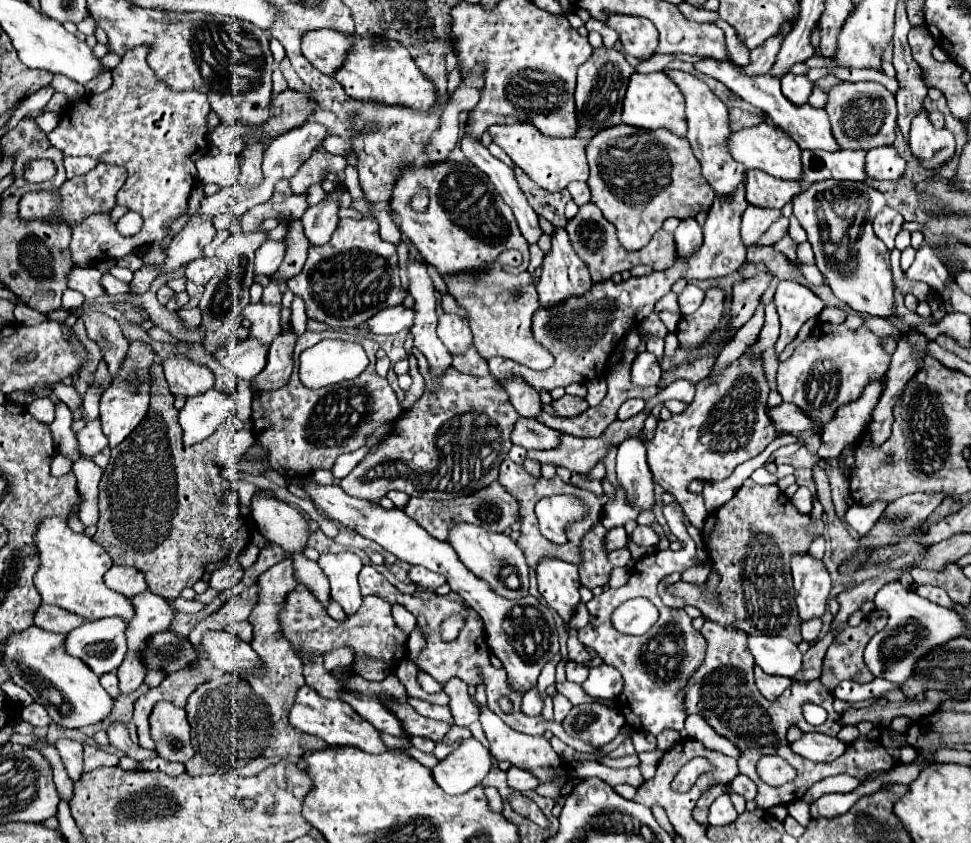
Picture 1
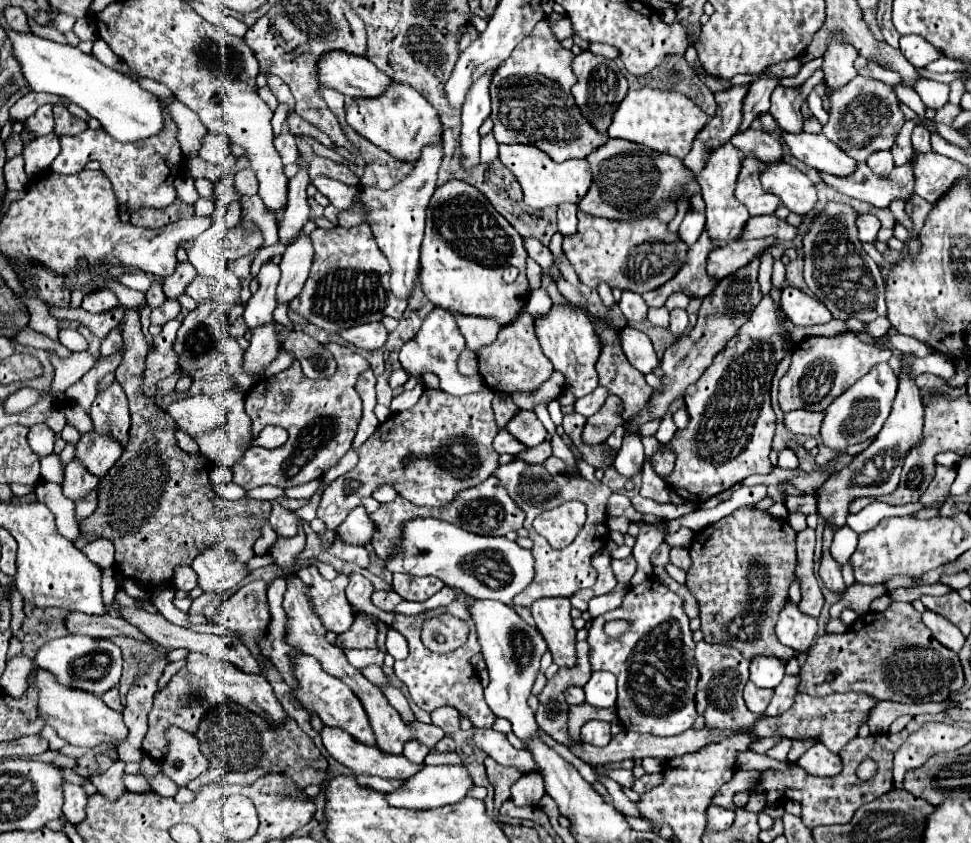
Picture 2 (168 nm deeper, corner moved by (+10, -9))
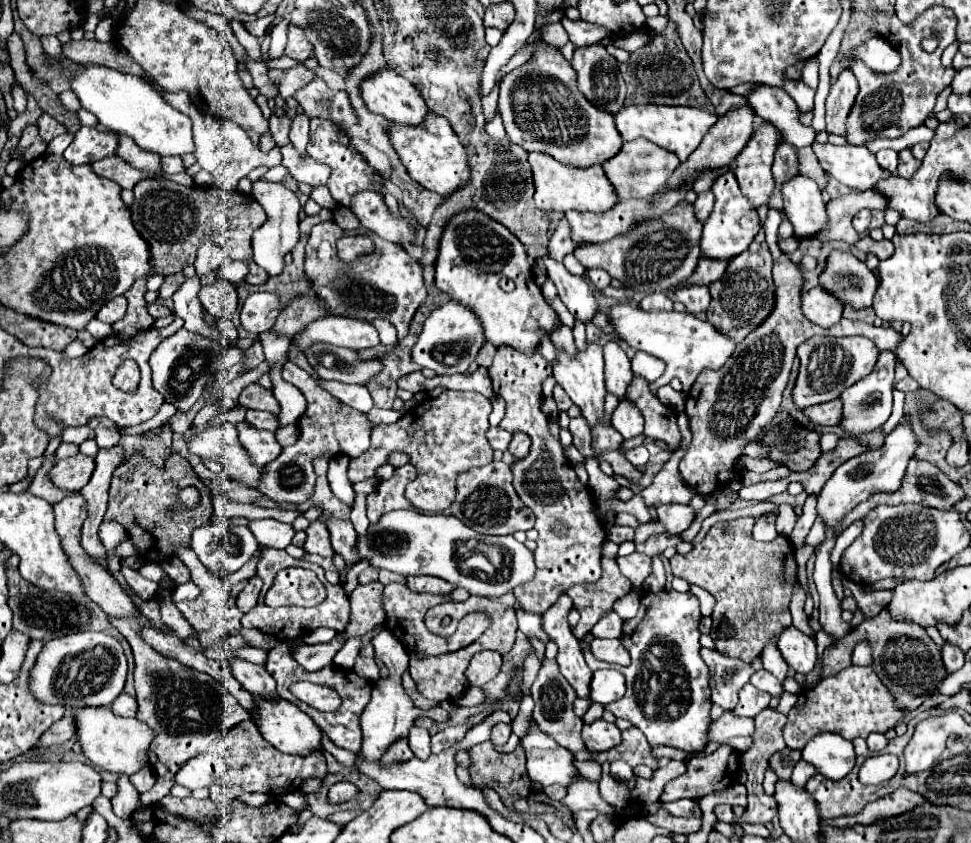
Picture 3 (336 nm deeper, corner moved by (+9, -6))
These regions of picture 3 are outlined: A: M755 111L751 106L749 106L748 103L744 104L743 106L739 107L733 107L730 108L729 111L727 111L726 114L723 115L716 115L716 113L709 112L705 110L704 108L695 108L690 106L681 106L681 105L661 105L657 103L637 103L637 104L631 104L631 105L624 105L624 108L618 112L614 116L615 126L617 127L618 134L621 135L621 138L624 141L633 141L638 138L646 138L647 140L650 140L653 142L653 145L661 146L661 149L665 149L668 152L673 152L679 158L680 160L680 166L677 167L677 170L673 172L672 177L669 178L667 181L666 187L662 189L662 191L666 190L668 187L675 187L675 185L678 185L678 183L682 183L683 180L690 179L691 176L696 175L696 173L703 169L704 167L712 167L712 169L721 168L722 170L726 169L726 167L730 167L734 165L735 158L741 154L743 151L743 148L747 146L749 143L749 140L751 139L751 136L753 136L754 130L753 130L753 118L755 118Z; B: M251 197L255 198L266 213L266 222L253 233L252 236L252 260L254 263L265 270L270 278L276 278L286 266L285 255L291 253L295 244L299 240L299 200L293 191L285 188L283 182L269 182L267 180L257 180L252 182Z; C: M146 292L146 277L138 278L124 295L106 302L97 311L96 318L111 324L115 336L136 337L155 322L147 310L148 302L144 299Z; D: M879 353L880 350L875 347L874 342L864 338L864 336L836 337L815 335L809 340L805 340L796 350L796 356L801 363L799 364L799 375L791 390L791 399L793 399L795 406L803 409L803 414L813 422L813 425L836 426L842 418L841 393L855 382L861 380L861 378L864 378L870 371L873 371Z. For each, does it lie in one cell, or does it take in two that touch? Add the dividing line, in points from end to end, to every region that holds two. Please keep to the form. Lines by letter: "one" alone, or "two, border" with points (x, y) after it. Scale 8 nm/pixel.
A: two, border (718, 115), (701, 138), (698, 146), (680, 162)
B: one
C: two, border (124, 295), (123, 297), (127, 302), (126, 309), (111, 325)
D: two, border (839, 398), (836, 397), (829, 401), (809, 405), (803, 409)

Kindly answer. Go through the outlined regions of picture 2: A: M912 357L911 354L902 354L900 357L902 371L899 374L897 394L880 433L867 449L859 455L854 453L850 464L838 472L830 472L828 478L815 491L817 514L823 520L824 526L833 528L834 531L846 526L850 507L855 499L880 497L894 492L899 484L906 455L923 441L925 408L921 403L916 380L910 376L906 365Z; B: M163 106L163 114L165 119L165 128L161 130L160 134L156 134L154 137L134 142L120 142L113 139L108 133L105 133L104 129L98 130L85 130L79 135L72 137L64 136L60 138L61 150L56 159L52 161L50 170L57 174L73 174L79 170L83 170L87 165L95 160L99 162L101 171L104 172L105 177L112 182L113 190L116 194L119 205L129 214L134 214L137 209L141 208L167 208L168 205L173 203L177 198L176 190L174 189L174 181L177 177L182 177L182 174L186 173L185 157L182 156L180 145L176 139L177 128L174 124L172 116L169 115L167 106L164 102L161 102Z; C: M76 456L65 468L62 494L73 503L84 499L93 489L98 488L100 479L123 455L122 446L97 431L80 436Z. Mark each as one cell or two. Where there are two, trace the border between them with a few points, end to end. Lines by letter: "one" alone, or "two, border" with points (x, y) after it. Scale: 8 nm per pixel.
A: one
B: one
C: two, border (75, 458), (87, 470), (99, 479)

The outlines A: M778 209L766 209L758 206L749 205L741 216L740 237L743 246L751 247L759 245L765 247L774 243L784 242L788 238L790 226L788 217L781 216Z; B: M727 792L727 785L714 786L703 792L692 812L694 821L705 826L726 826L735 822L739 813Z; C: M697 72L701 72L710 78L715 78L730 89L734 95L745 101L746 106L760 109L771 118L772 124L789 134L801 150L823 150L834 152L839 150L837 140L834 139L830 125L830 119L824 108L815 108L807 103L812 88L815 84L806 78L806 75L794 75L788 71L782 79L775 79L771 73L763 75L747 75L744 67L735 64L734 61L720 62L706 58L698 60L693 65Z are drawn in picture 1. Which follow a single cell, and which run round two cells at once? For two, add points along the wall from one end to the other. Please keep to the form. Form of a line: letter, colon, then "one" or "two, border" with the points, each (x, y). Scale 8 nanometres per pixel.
A: two, border (780, 216), (760, 236), (757, 244)
B: two, border (726, 793), (721, 793), (709, 806), (706, 817), (708, 823)
C: two, border (780, 79), (780, 90), (791, 102), (797, 104), (806, 103)

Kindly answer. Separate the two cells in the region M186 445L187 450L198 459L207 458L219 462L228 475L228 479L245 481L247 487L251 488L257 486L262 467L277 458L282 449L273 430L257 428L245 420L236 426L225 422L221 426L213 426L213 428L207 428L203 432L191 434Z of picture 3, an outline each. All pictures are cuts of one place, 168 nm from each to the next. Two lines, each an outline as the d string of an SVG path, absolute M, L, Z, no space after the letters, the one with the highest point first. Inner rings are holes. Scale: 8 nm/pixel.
M245 420L239 422L236 429L240 445L254 465L266 466L281 453L282 446L277 442L273 430L257 428Z
M225 422L221 426L191 434L186 445L187 450L198 459L207 458L219 462L228 479L245 481L247 487L251 488L257 486L262 467L250 461L249 455L240 445L234 424Z

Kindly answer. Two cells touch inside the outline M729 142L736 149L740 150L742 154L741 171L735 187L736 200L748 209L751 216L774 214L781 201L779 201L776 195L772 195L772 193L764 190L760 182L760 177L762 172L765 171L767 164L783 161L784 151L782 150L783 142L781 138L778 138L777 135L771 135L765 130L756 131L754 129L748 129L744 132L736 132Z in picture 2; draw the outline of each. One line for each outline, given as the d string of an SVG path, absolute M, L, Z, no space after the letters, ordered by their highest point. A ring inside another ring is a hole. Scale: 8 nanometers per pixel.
M748 129L744 132L736 132L729 142L740 150L742 155L752 153L765 165L781 162L784 159L781 138L778 138L777 135L771 135L765 130Z
M752 153L742 155L741 171L735 187L736 200L742 203L751 216L774 214L781 204L779 198L764 190L760 182L766 165Z

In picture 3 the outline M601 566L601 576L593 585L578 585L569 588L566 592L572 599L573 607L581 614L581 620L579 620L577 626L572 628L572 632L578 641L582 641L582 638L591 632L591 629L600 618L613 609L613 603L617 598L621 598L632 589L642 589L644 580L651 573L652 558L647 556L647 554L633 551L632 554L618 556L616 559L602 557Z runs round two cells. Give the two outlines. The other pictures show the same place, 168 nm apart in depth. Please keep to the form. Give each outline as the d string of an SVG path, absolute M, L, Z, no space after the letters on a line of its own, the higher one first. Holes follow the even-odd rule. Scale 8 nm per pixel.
M633 551L632 554L618 556L616 561L621 573L631 581L632 589L642 589L644 580L651 573L652 558L647 554Z
M602 557L601 566L601 576L593 585L578 585L566 592L572 599L573 607L581 614L581 620L572 628L578 641L582 641L600 618L613 609L617 598L632 590L631 581L621 573L616 559Z

